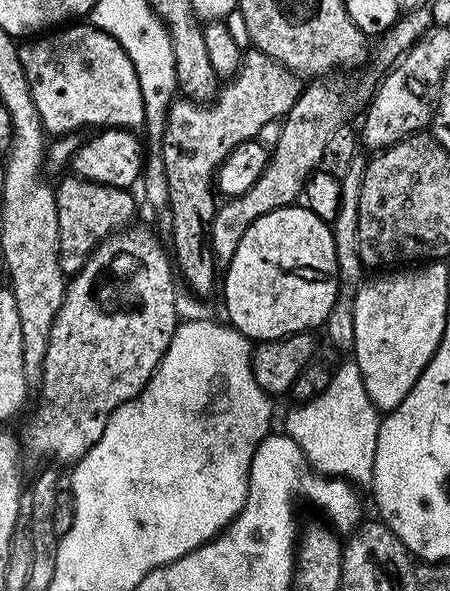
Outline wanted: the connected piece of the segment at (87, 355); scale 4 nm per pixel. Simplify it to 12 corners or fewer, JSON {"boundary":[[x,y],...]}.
{"boundary":[[134,224],[72,274],[19,433],[76,463],[144,391],[179,318]]}

